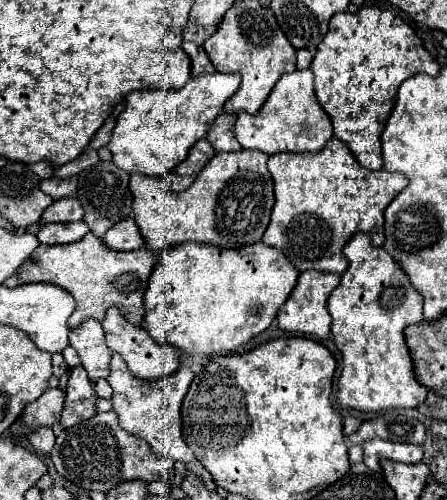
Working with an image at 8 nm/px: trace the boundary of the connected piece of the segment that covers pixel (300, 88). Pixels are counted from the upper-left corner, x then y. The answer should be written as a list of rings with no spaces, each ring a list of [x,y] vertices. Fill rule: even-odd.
[[[294,71],[284,75],[268,95],[266,103],[256,115],[238,113],[236,139],[244,149],[256,149],[266,155],[272,153],[318,153],[332,139],[332,123],[318,105],[312,85],[312,71]]]

